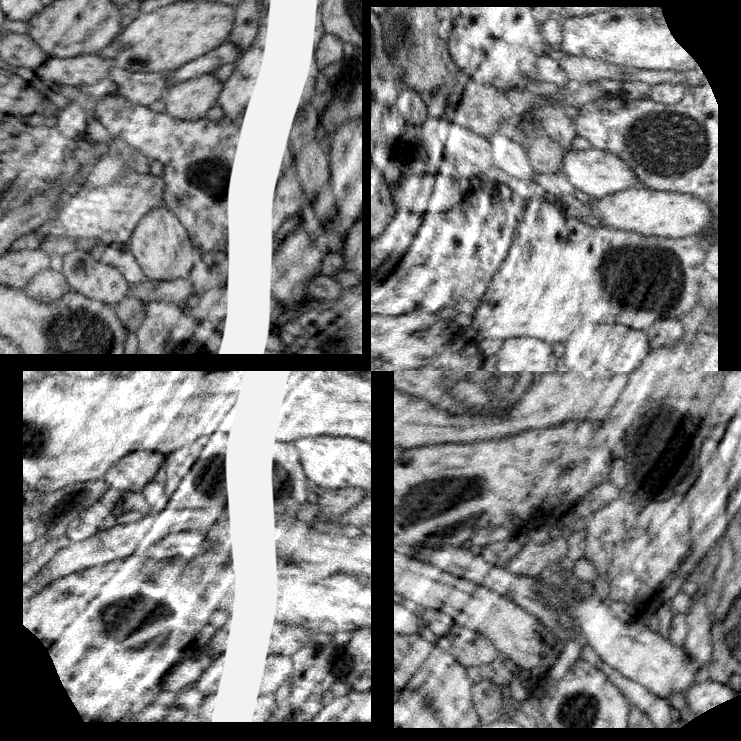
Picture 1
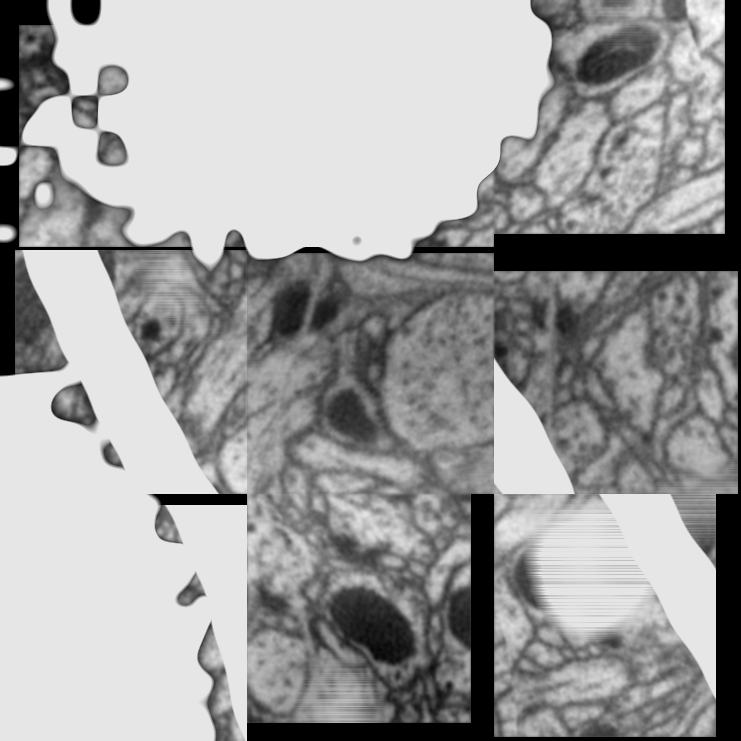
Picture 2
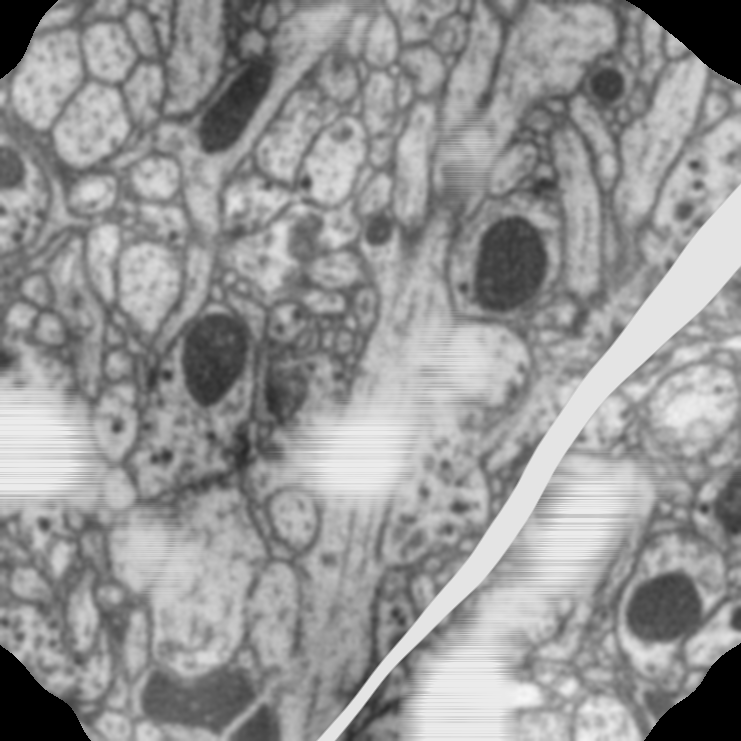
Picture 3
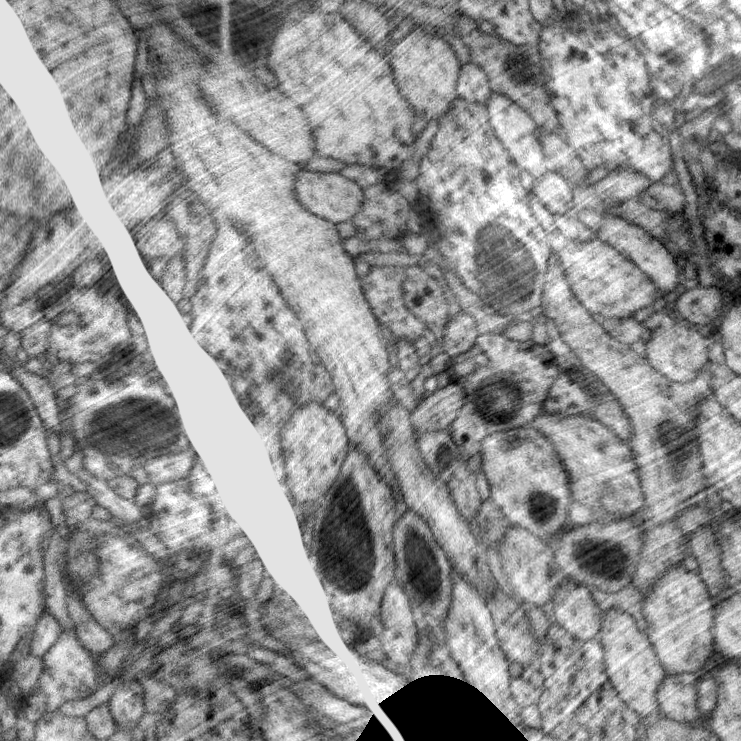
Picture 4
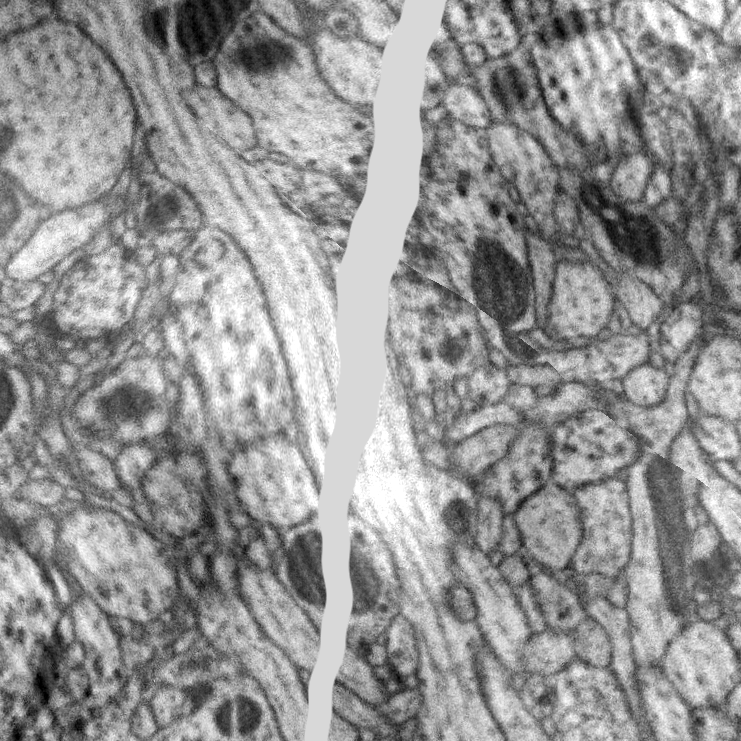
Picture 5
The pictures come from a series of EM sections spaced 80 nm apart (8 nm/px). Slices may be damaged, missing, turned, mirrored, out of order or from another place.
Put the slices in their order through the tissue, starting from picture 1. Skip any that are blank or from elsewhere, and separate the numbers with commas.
1, 5, 3, 4, 2

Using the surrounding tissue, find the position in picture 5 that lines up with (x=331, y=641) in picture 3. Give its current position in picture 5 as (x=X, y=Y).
(x=196, y=155)

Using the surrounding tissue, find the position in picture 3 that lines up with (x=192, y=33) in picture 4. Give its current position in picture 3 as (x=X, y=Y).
(x=274, y=727)

